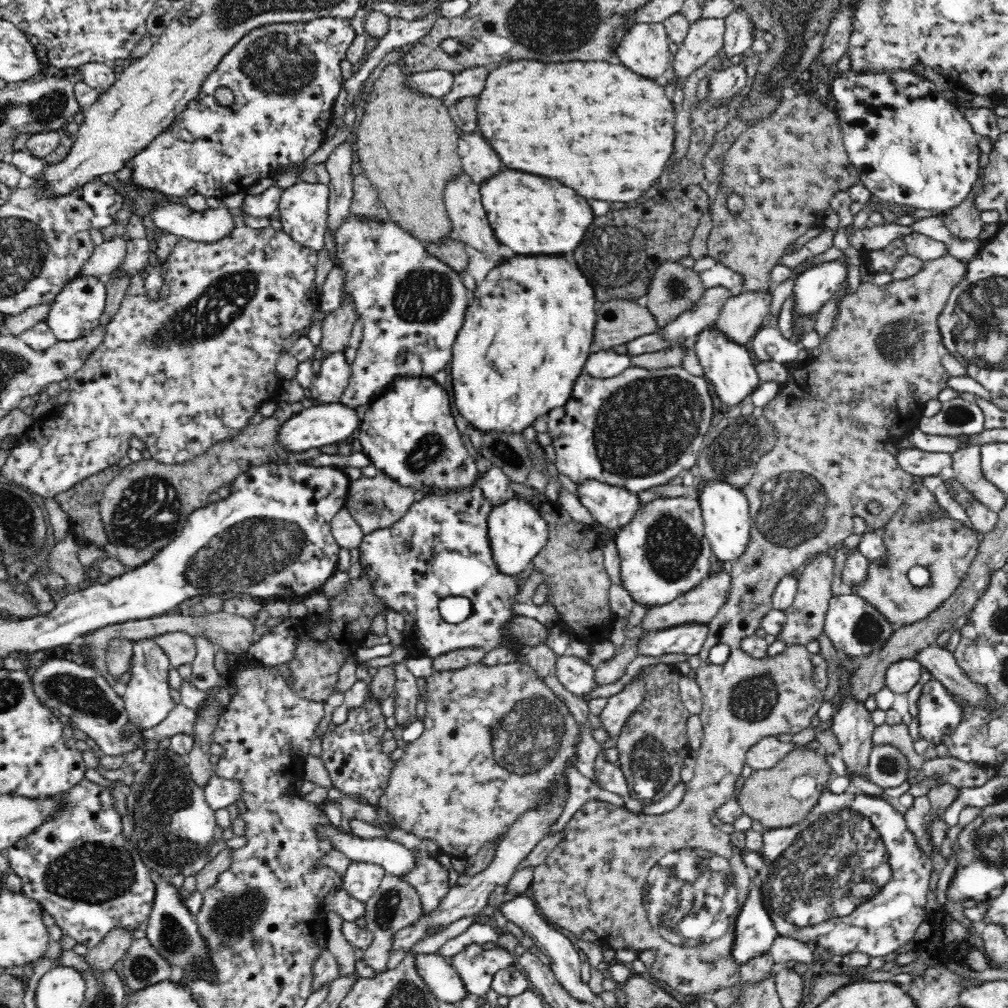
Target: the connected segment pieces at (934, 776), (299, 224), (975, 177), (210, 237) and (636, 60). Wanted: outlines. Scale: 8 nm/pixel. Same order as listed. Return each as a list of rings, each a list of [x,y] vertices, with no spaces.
[[[954,756],[924,760],[920,768],[910,765],[906,771],[906,782],[914,786],[934,780],[934,786],[949,784],[954,788],[978,788],[996,775],[996,770],[989,769],[978,762],[964,762]]]
[[[298,181],[296,184],[287,187],[281,192],[279,203],[280,222],[283,225],[283,232],[288,234],[301,246],[306,246],[316,252],[320,252],[325,246],[325,233],[329,226],[329,187],[318,182],[308,184]]]
[[[851,69],[844,72],[844,76],[832,74],[832,80],[828,88],[829,96],[836,100],[836,116],[840,128],[843,131],[844,148],[847,150],[848,158],[851,159],[852,165],[858,169],[860,173],[860,182],[865,185],[871,195],[874,195],[882,202],[890,202],[890,204],[900,204],[900,206],[908,206],[908,208],[918,210],[932,210],[935,214],[949,212],[966,201],[972,190],[976,190],[979,185],[980,174],[980,148],[978,142],[980,136],[972,128],[972,125],[964,118],[961,108],[947,101],[945,97],[936,89],[936,85],[929,81],[926,77],[920,78],[911,70],[902,70],[902,72],[894,72],[892,74],[854,74]]]
[[[161,202],[152,212],[152,221],[165,234],[206,244],[220,243],[237,228],[232,212],[223,205],[194,212],[184,204]]]
[[[663,23],[636,24],[632,26],[632,29],[628,30],[622,44],[616,49],[615,60],[634,74],[640,74],[641,77],[649,78],[650,80],[662,81],[663,77],[667,75],[672,61],[672,54],[670,54],[667,47],[669,41]]]

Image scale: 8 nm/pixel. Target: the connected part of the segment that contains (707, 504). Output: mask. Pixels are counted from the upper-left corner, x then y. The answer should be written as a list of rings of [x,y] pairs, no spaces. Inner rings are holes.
[[[718,481],[708,482],[698,498],[704,523],[704,534],[711,545],[711,551],[722,562],[738,560],[746,552],[751,538],[751,514],[749,502],[741,489]]]

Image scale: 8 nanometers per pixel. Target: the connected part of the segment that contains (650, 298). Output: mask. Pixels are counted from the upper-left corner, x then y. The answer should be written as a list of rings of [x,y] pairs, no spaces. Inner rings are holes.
[[[666,260],[664,264],[656,268],[642,302],[654,316],[658,328],[664,328],[670,322],[674,322],[682,313],[690,310],[706,288],[700,276],[693,269],[683,266],[679,262]]]

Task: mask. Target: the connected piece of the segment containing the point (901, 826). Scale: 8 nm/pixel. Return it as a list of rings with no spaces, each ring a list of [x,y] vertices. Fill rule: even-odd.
[[[829,789],[824,790],[818,804],[807,820],[800,822],[800,825],[792,826],[786,829],[766,829],[762,832],[764,837],[764,854],[754,854],[749,850],[742,850],[744,863],[750,868],[760,873],[760,883],[762,883],[762,893],[764,893],[764,901],[766,908],[770,912],[770,918],[774,920],[774,926],[778,929],[778,934],[794,937],[804,943],[809,942],[815,945],[820,944],[831,954],[843,956],[852,952],[863,952],[868,956],[886,956],[894,954],[900,948],[908,946],[912,942],[912,938],[916,936],[920,924],[926,920],[928,910],[926,910],[926,902],[928,902],[928,892],[930,892],[930,875],[933,871],[930,858],[920,850],[915,843],[916,837],[908,831],[908,827],[904,824],[904,814],[902,808],[899,808],[895,802],[880,796],[870,796],[865,793],[852,793],[851,790],[845,791],[843,794],[832,793]]]

